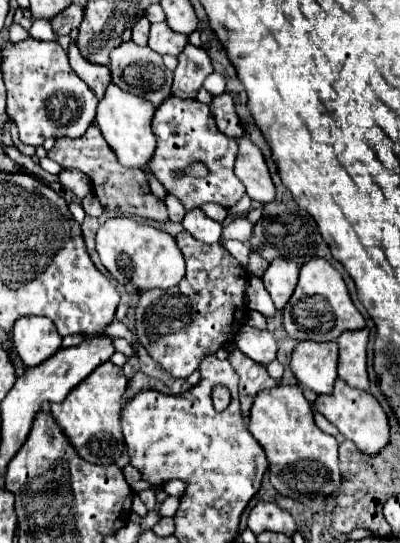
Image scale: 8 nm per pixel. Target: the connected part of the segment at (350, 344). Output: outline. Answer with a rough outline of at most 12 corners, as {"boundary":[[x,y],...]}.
{"boundary":[[368,329],[338,337],[338,377],[370,387],[366,371]]}

